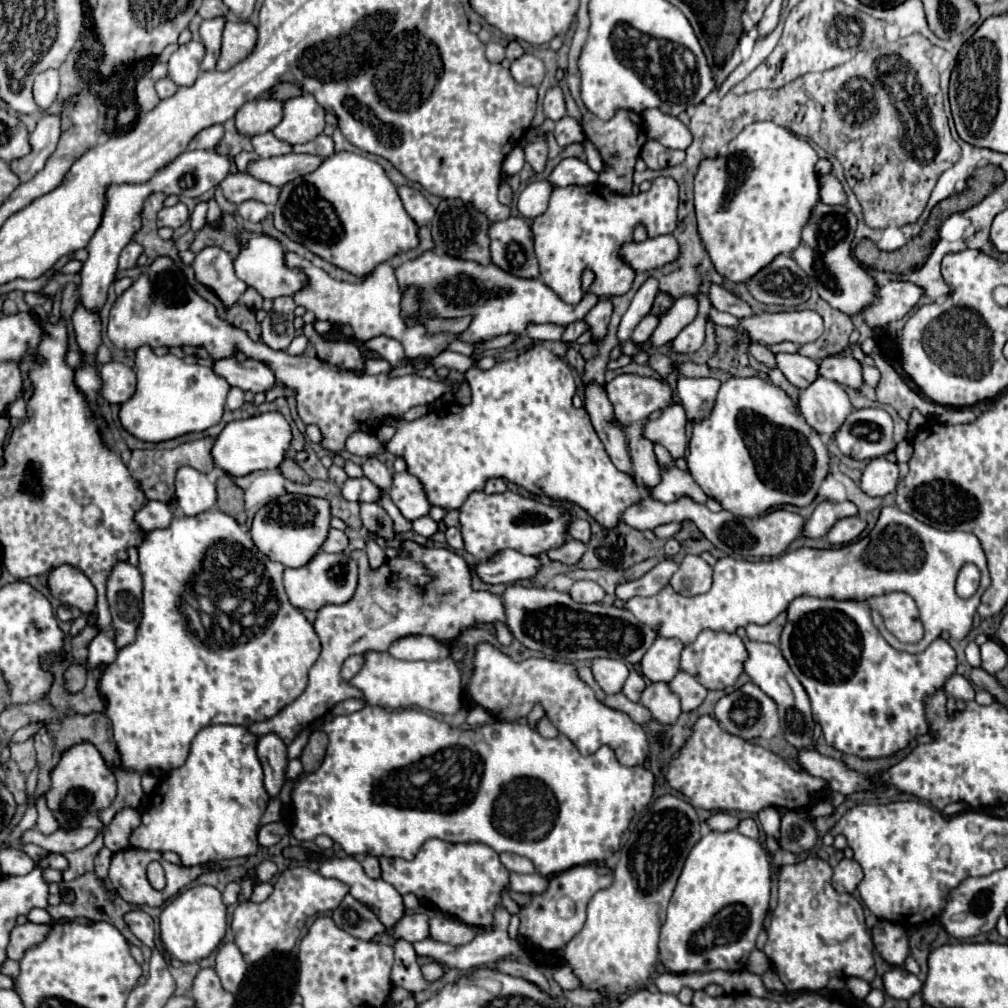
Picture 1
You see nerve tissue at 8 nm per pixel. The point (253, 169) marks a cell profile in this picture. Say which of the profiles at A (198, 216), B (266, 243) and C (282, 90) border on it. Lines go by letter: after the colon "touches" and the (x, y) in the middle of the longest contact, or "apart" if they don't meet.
A: apart
B: apart
C: apart

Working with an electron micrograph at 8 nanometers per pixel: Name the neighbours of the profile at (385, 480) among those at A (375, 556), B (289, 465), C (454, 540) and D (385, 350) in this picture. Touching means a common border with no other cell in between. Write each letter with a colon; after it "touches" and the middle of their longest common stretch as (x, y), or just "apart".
A: apart
B: apart
C: apart
D: apart

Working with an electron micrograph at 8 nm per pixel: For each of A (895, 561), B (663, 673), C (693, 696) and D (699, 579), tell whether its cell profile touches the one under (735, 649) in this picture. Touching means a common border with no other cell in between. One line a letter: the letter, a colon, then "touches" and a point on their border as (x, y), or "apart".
A: touches (712, 630)
B: touches (680, 658)
C: touches (695, 679)
D: apart

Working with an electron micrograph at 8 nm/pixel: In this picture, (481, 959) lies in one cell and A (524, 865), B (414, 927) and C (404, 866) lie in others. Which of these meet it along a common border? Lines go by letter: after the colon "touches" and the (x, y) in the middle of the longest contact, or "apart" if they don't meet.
A: apart
B: touches (421, 939)
C: touches (493, 917)

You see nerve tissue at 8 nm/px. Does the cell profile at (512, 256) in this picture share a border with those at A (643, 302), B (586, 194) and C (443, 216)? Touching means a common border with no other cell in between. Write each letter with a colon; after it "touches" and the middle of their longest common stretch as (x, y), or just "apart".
A: apart
B: touches (534, 249)
C: touches (489, 242)

